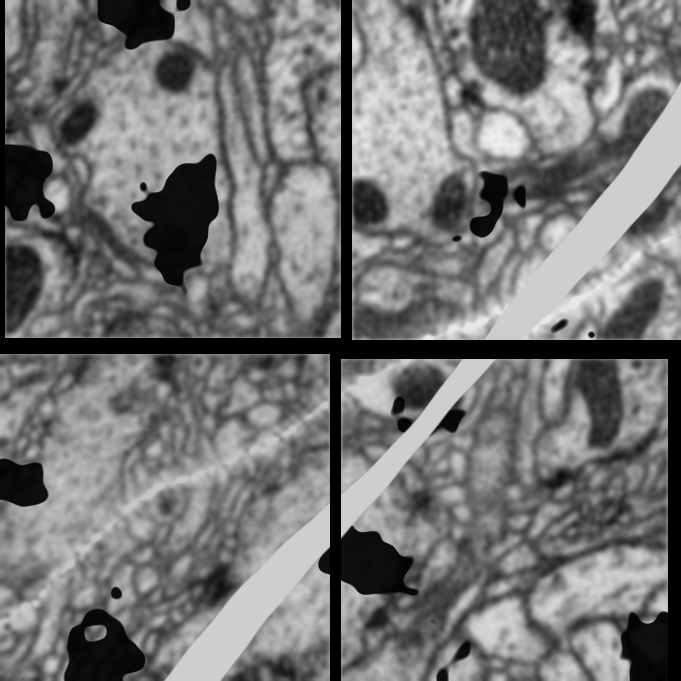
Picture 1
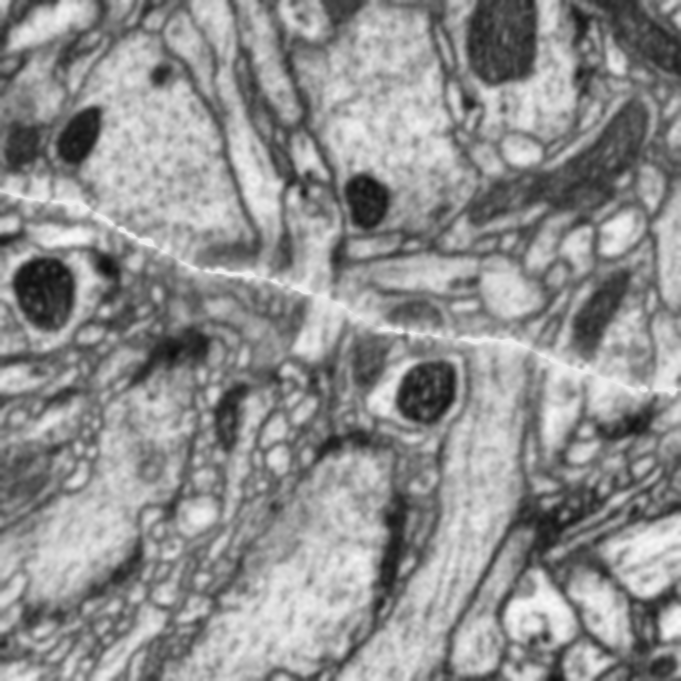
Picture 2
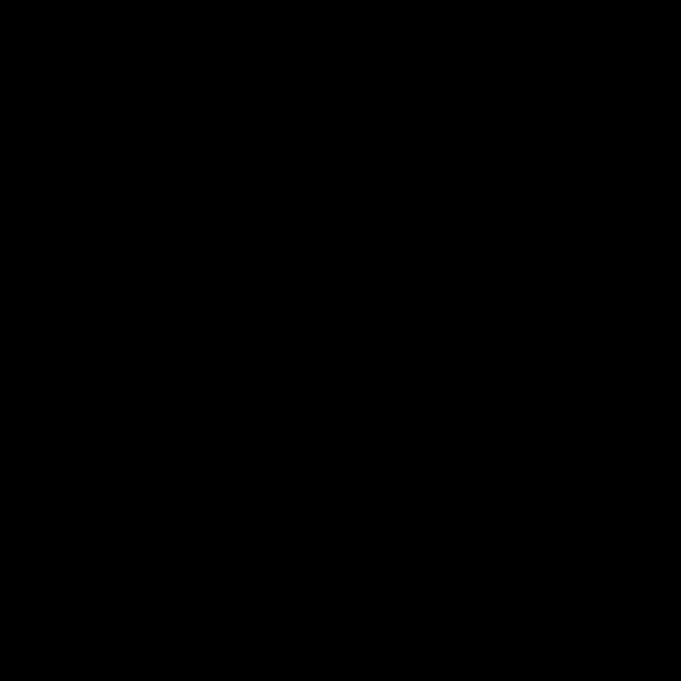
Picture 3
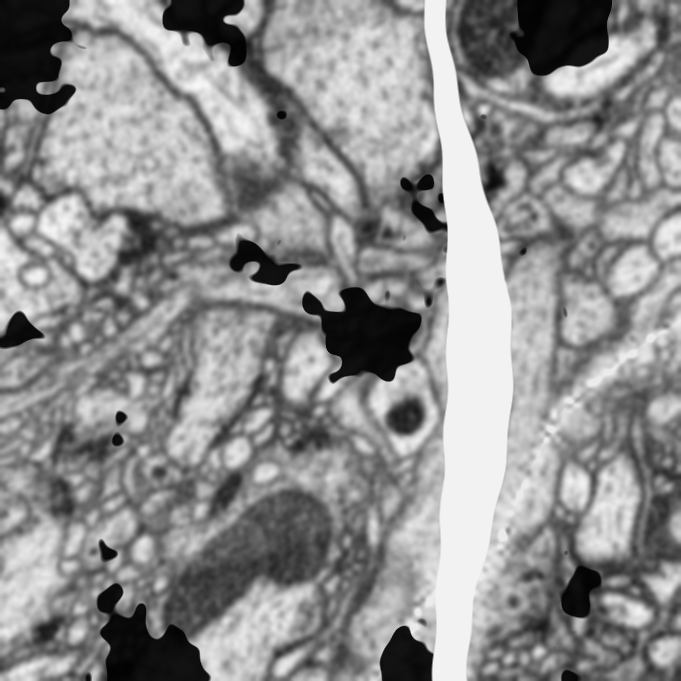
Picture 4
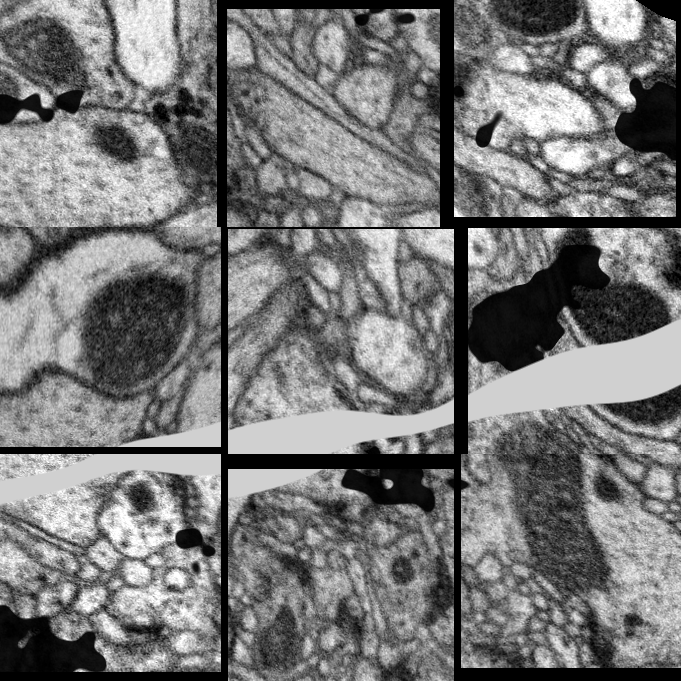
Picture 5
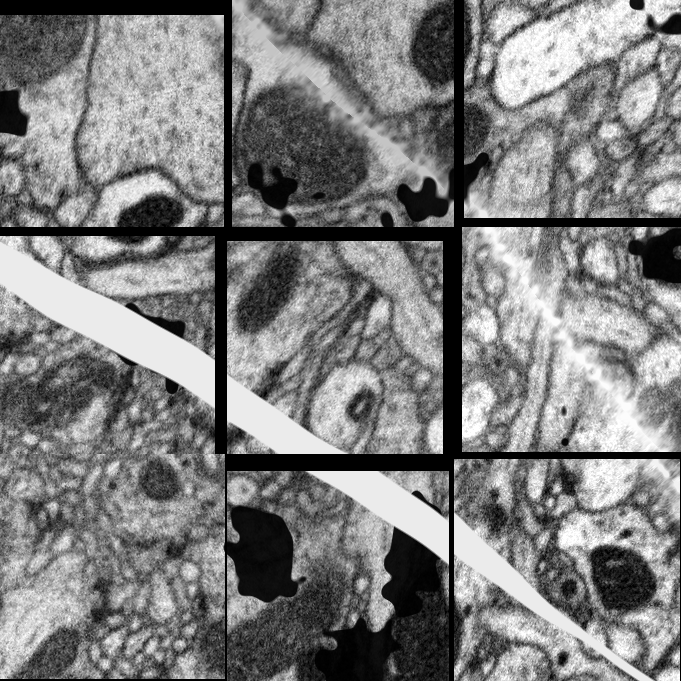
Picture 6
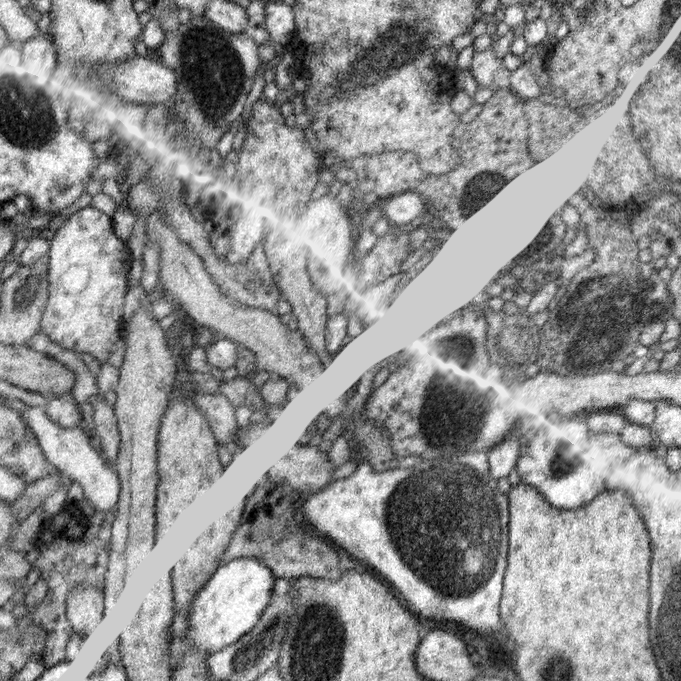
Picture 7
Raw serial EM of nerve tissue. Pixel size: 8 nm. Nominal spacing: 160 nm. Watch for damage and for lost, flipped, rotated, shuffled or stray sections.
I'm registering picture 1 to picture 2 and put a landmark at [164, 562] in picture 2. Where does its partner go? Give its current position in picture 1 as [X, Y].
[137, 546]

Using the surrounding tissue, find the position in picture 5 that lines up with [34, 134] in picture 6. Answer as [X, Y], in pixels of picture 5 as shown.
[36, 568]

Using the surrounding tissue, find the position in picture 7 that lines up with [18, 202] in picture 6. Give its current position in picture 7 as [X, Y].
[676, 456]

